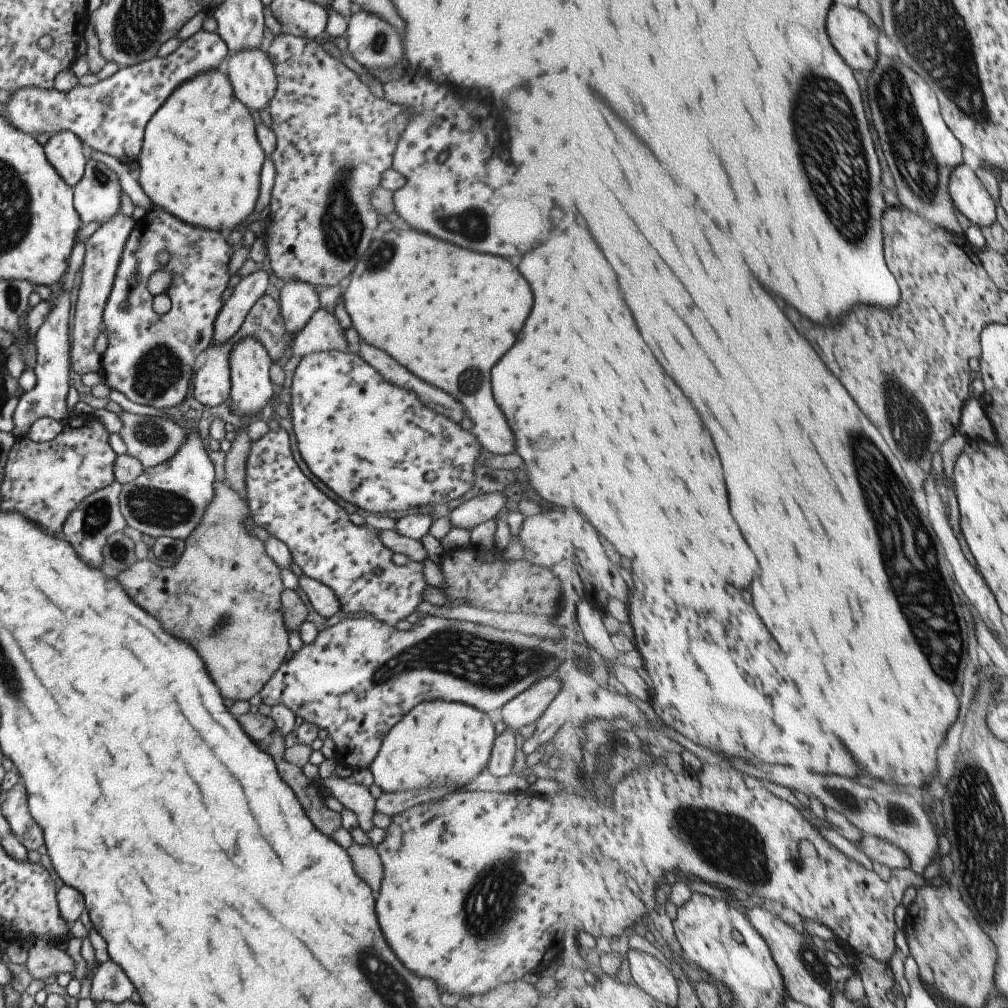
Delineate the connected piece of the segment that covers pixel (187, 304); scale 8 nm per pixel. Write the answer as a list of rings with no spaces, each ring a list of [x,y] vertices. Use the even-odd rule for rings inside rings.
[[[151,206],[134,222],[102,310],[104,334],[108,342],[105,351],[100,355],[100,368],[109,386],[121,392],[131,402],[153,408],[171,408],[183,400],[187,394],[189,378],[194,372],[191,369],[193,361],[210,344],[214,320],[223,304],[221,294],[228,288],[230,275],[227,271],[227,262],[233,250],[234,247],[225,241],[223,232],[181,222],[161,207]],[[159,269],[168,270],[172,274],[171,286],[166,292],[170,308],[161,315],[151,309],[154,296],[146,289],[148,278]]]

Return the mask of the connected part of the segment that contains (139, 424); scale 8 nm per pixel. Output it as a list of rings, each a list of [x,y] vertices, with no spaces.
[[[122,410],[118,413],[121,428],[118,432],[126,446],[126,454],[136,458],[142,468],[151,468],[165,462],[177,452],[177,447],[186,439],[186,430],[181,424],[169,419],[150,415],[137,415]]]

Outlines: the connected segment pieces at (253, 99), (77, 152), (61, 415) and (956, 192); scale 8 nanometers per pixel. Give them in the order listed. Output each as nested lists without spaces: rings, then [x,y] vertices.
[[[264,47],[243,49],[233,54],[226,73],[235,98],[254,116],[259,110],[267,111],[276,89],[273,65]]]
[[[57,131],[50,134],[42,149],[47,162],[65,184],[75,186],[87,162],[81,141],[72,132]]]
[[[59,283],[49,288],[51,294],[45,301],[51,301],[55,306],[45,318],[41,327],[35,334],[36,361],[33,368],[33,376],[36,378],[35,386],[32,390],[24,392],[17,399],[14,413],[10,414],[13,422],[13,429],[10,431],[14,437],[21,435],[25,430],[27,422],[41,417],[49,417],[64,422],[69,418],[66,409],[66,394],[69,390],[69,336],[67,336],[67,314],[69,314],[68,293],[59,292]]]
[[[961,165],[954,171],[950,181],[950,193],[956,209],[973,224],[995,225],[997,222],[997,201],[988,191],[976,170]]]

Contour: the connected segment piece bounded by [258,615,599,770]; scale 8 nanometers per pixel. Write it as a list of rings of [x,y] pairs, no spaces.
[[[433,615],[415,621],[405,631],[374,618],[348,618],[333,626],[320,628],[311,644],[301,645],[289,659],[283,659],[258,694],[261,703],[270,707],[283,705],[291,714],[302,718],[303,722],[327,730],[328,737],[334,742],[336,764],[356,770],[368,768],[383,736],[417,703],[439,699],[462,702],[484,713],[491,712],[501,708],[541,677],[555,674],[563,662],[576,662],[591,672],[595,672],[599,666],[597,658],[587,646],[558,633],[544,634],[537,639],[515,631],[502,631]]]

